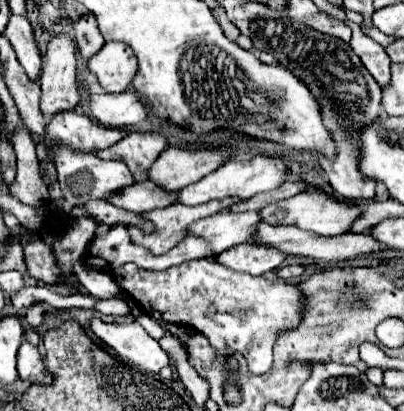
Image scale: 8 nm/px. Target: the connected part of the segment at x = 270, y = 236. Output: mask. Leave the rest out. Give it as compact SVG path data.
M262 222L258 224L254 236L254 242L260 242L268 248L276 248L284 254L292 254L292 256L310 256L310 258L318 258L322 262L336 262L336 260L348 260L348 258L356 258L360 254L368 254L368 252L376 252L382 246L368 234L340 234L338 236L320 236L314 232L299 229L292 225L270 225Z

